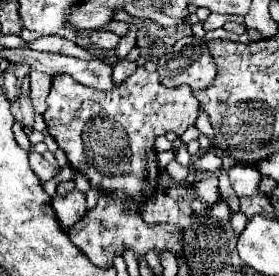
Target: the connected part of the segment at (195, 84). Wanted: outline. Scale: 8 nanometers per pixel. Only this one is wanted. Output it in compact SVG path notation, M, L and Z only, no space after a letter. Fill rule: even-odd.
M186 35L176 41L170 53L158 59L158 75L160 83L166 87L186 83L194 91L202 91L212 85L216 77L216 63L200 37Z

